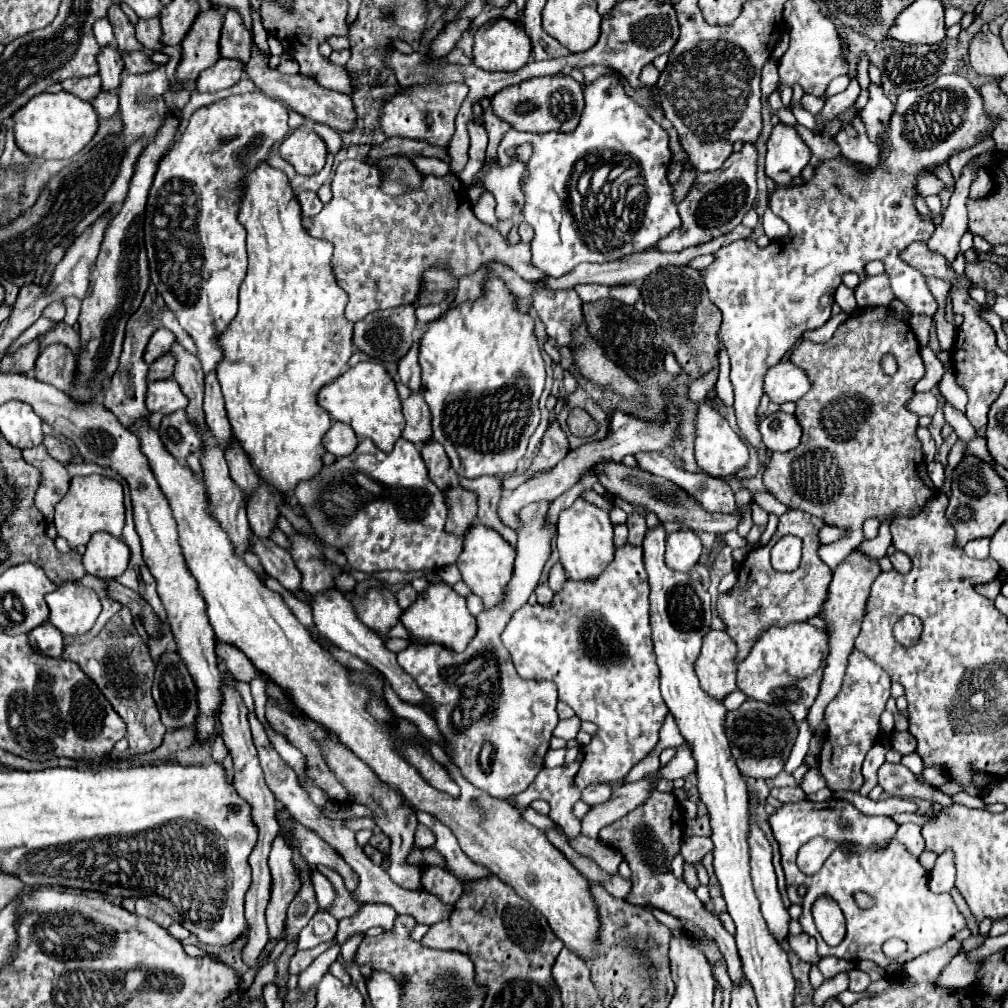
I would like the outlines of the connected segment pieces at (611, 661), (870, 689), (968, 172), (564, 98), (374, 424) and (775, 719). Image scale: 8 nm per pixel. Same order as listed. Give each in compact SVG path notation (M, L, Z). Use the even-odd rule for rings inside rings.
M626 542L616 548L614 560L596 580L566 580L564 588L554 594L548 606L526 604L514 612L502 642L508 648L512 662L522 678L528 680L552 680L558 686L558 698L566 702L578 718L590 720L598 726L588 746L580 746L580 754L574 764L544 768L536 780L522 794L512 796L508 802L514 806L528 806L534 800L546 800L552 808L552 820L562 826L572 840L580 836L580 820L572 814L574 804L582 798L582 790L590 784L626 784L628 772L646 756L650 756L658 744L658 732L668 714L668 706L658 686L658 666L652 650L650 622L648 622L648 576L644 572L642 548Z
M852 652L848 656L848 668L844 674L842 690L824 710L826 722L826 742L820 752L820 774L826 780L826 786L836 790L858 790L864 782L860 768L868 750L876 744L880 736L880 714L890 698L890 678L888 674L868 660L862 652Z
M968 164L962 170L962 178L954 186L954 194L944 212L942 224L936 226L932 238L928 240L930 250L942 254L944 258L948 258L948 262L952 262L958 256L958 242L962 234L968 230L966 200L968 200L968 190L972 180L974 180L974 168Z
M568 74L564 76L546 76L546 78L532 78L526 80L524 84L508 86L504 92L496 92L492 96L492 110L494 114L508 122L512 128L522 130L522 132L570 132L578 126L580 112L584 108L584 98L582 98L582 86L570 78ZM554 100L554 106L552 106Z
M360 362L348 368L334 382L326 384L318 392L318 404L338 422L352 426L358 438L370 438L380 450L388 452L394 442L402 436L404 416L400 406L400 396L396 392L394 380L388 376L386 368L376 362Z
M748 698L740 708L728 712L724 728L740 774L750 778L764 778L764 780L774 778L778 772L782 772L782 766L798 734L798 728L792 716L788 716L786 708L770 706L752 698Z

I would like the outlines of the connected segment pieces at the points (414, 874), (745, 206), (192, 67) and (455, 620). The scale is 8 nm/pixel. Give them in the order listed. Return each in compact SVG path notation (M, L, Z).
M326 738L322 740L324 744L320 744L320 752L324 754L324 760L328 762L326 766L336 772L334 776L338 778L338 782L350 792L350 798L354 800L354 804L364 804L372 810L372 818L376 822L376 826L390 838L390 868L388 868L388 874L392 876L392 880L406 888L406 890L420 890L420 876L422 876L422 870L420 866L410 866L406 864L406 856L414 844L414 830L418 826L418 820L416 820L416 812L404 804L402 796L398 790L390 788L388 784L380 782L378 776L368 768L368 764L364 764L350 748L346 748L344 744L332 740L332 738Z
M744 144L744 148L736 154L730 154L728 160L716 172L698 172L690 192L680 202L680 218L684 220L684 228L680 232L672 232L656 244L656 248L664 252L678 252L680 248L696 246L734 230L742 216L752 208L756 198L756 148L752 144Z
M212 8L202 12L196 18L196 24L190 28L186 38L182 40L182 58L176 68L176 84L190 86L200 76L202 70L216 64L218 54L218 38L220 38L222 18Z
M446 582L428 584L428 588L422 594L418 594L414 604L402 612L400 622L410 632L412 642L436 642L442 646L452 646L452 650L456 652L462 652L476 634L476 620L466 606L466 598L456 594Z

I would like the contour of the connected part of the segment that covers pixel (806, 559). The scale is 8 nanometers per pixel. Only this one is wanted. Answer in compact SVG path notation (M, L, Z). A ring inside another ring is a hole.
M786 510L780 520L774 536L766 546L756 546L748 556L744 558L740 570L738 570L738 582L734 584L732 590L718 594L718 616L726 624L728 636L736 642L738 654L734 658L736 664L740 664L750 648L756 644L756 640L772 626L790 626L796 622L806 622L812 616L820 614L824 596L828 594L828 584L832 579L832 571L828 568L820 556L820 538L818 532L826 522L822 518L814 516L802 516L800 510ZM786 534L794 534L802 540L802 562L798 570L794 572L778 572L770 564L770 548ZM752 608L760 608L756 614Z

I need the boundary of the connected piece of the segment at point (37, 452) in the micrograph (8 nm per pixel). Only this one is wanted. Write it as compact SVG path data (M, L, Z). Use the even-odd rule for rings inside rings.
M42 446L24 450L22 456L24 456L24 460L28 464L32 464L32 466L36 466L36 468L40 468L44 472L44 480L40 481L34 503L40 508L40 512L44 514L46 522L52 522L54 506L68 492L70 476L66 472L66 466L56 462L52 456L48 456L48 452Z

